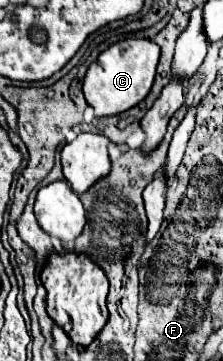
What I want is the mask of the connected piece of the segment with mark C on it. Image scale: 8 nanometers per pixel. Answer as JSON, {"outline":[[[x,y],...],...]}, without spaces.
{"outline":[[[125,39],[105,49],[97,61],[93,61],[83,79],[83,93],[87,103],[95,109],[95,117],[119,115],[147,97],[153,85],[155,69],[161,49],[151,39]]]}

